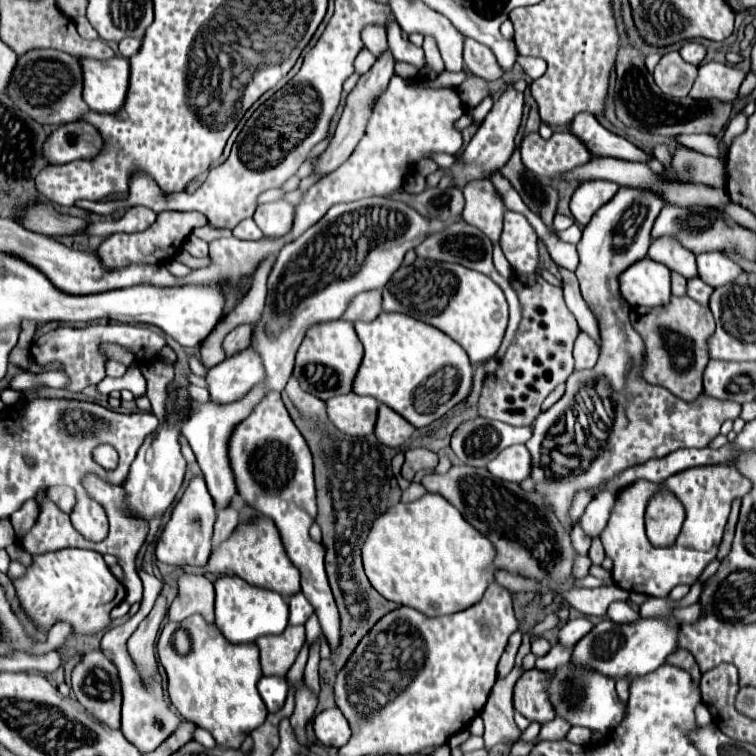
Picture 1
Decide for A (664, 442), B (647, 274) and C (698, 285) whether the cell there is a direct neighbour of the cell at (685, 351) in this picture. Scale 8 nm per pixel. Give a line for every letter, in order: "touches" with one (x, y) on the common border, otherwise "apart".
A: touches (641, 363)
B: touches (653, 307)
C: touches (696, 301)

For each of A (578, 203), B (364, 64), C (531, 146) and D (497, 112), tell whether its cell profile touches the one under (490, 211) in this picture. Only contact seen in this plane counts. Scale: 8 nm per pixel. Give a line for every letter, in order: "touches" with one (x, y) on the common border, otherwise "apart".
A: apart
B: apart
C: apart
D: touches (473, 179)

